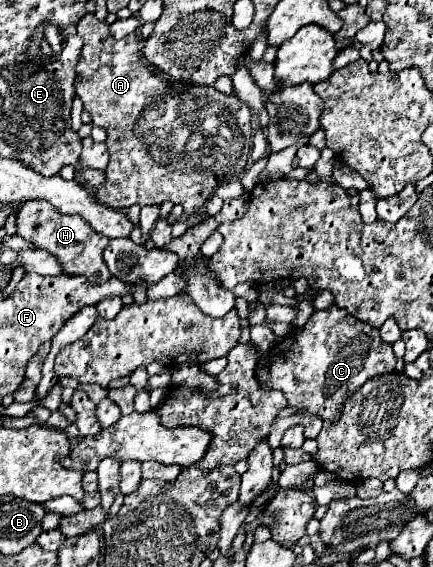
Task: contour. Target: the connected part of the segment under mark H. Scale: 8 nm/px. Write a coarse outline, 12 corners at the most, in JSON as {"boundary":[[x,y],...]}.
{"boundary":[[26,201],[20,237],[104,283],[110,239],[48,201]]}

